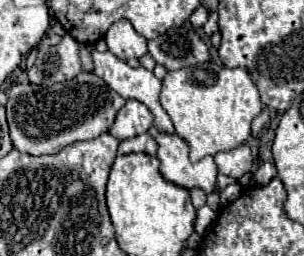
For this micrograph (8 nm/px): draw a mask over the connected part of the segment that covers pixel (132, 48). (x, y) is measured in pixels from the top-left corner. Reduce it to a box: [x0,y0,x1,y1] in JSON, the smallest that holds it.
[105,20,147,60]

